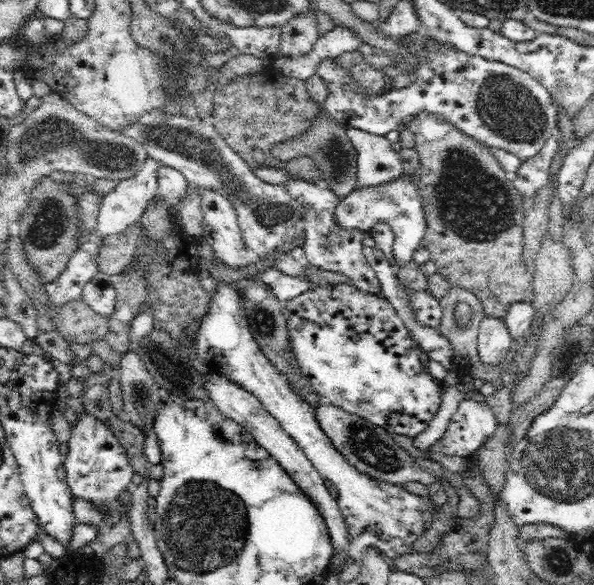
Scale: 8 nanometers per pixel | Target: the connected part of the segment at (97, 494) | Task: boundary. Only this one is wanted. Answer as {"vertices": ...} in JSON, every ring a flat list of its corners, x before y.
{"vertices":[[88,413,78,416,72,424,72,434,68,440,68,452,64,456,64,469,67,485,70,487,73,498,78,498,93,504,104,518,112,520,112,514,127,516,127,511,120,503,120,494,131,490,131,480,135,472,130,465,128,454,123,445,118,442,114,432,108,424]]}

